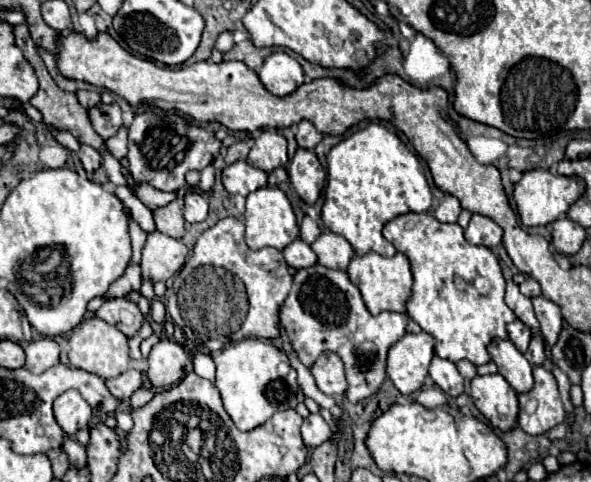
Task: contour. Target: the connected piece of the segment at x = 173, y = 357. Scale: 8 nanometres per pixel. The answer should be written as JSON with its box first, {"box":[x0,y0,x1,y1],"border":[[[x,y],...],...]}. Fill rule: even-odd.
{"box":[148,339,188,387],"border":[[[160,339],[148,355],[148,379],[154,387],[170,387],[182,381],[186,363],[188,355],[178,343]]]}

